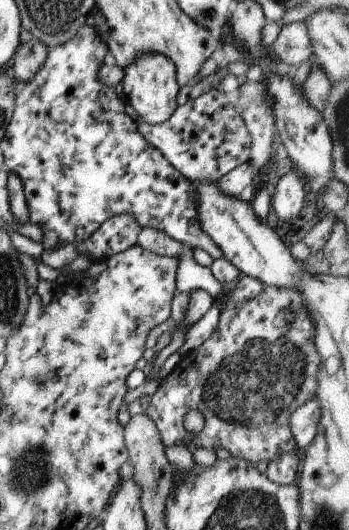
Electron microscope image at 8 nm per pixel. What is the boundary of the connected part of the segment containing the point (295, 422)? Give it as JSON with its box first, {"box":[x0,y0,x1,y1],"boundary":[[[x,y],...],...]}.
{"box":[289,397,321,451],"boundary":[[[316,397],[305,401],[305,404],[299,406],[291,414],[289,428],[291,428],[299,451],[303,451],[313,444],[321,415],[321,404]]]}

